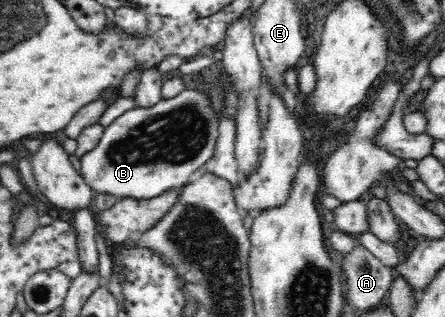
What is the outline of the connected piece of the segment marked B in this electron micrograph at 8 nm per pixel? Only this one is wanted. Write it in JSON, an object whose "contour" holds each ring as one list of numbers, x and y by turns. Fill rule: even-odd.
{"contour":[[184,90,173,99,160,100,152,107,136,107,126,111,105,127,93,149,80,156,80,176,83,181,93,190,96,198,108,194,117,200,126,197,150,200,173,188,186,186,214,153,221,113,217,105,212,106,212,100,208,93]]}

